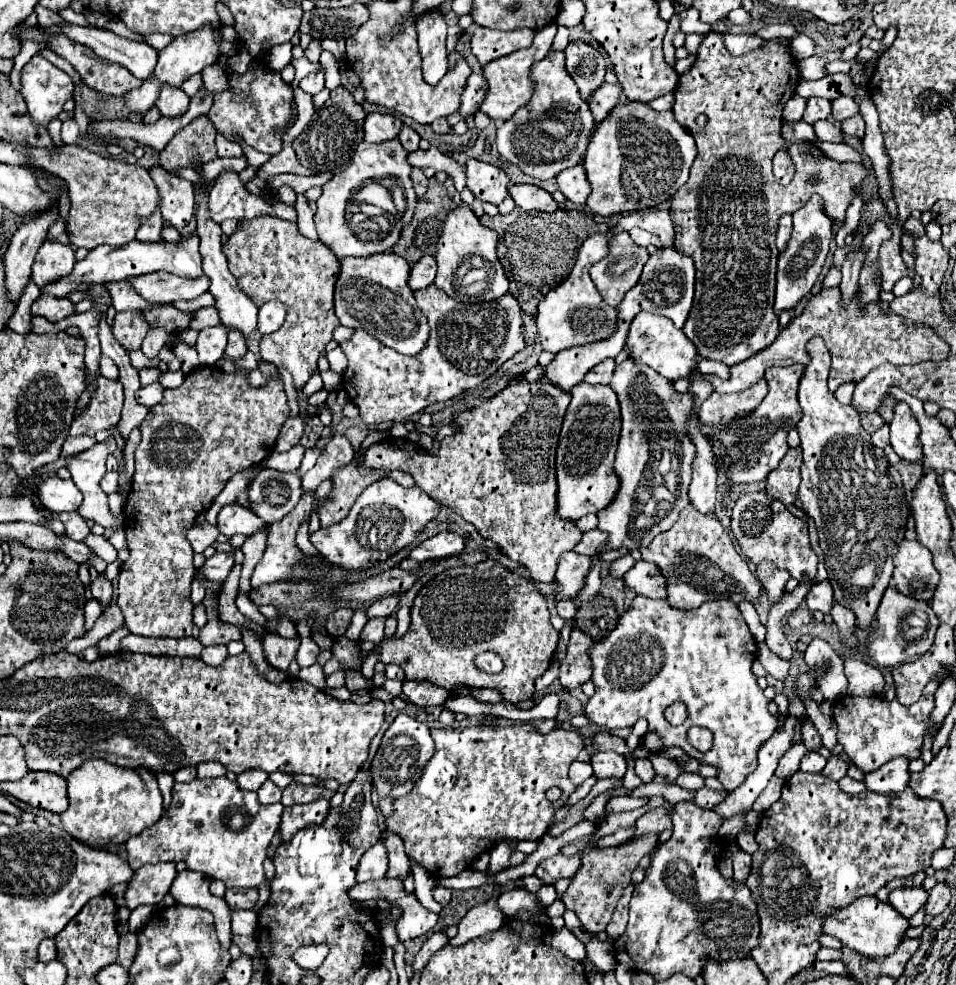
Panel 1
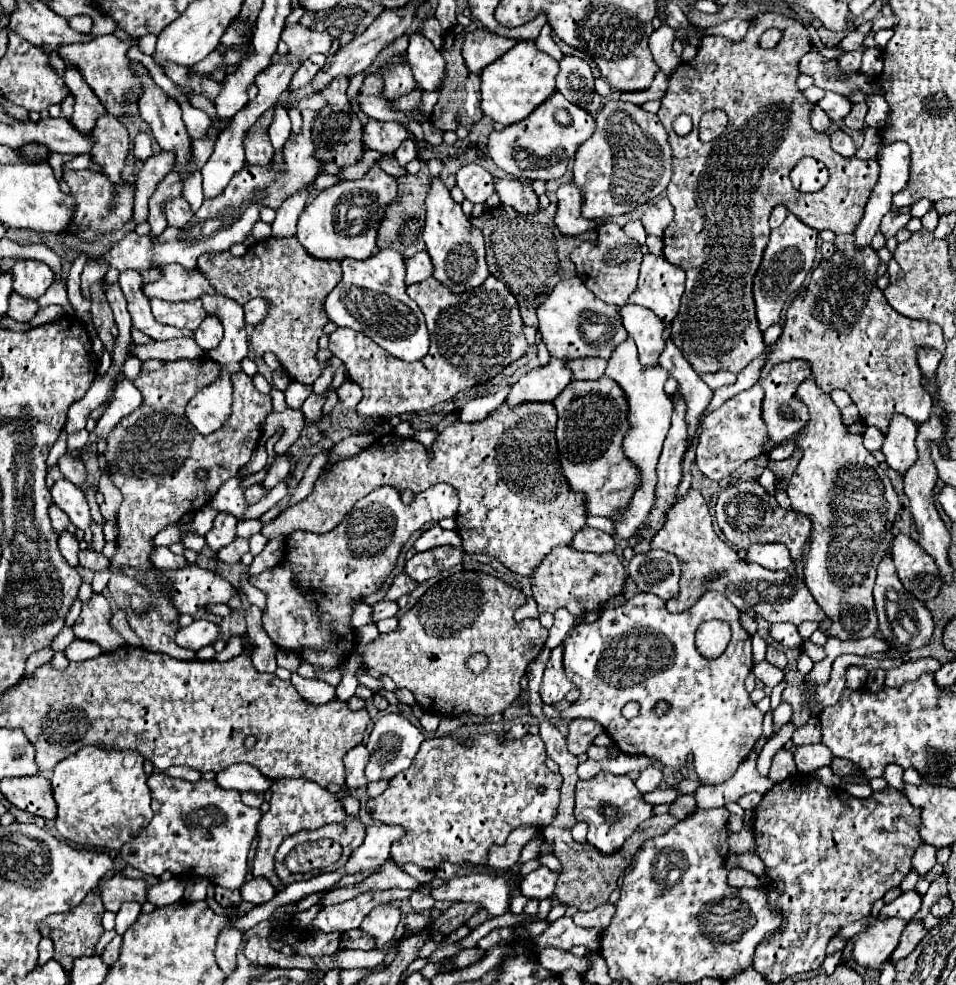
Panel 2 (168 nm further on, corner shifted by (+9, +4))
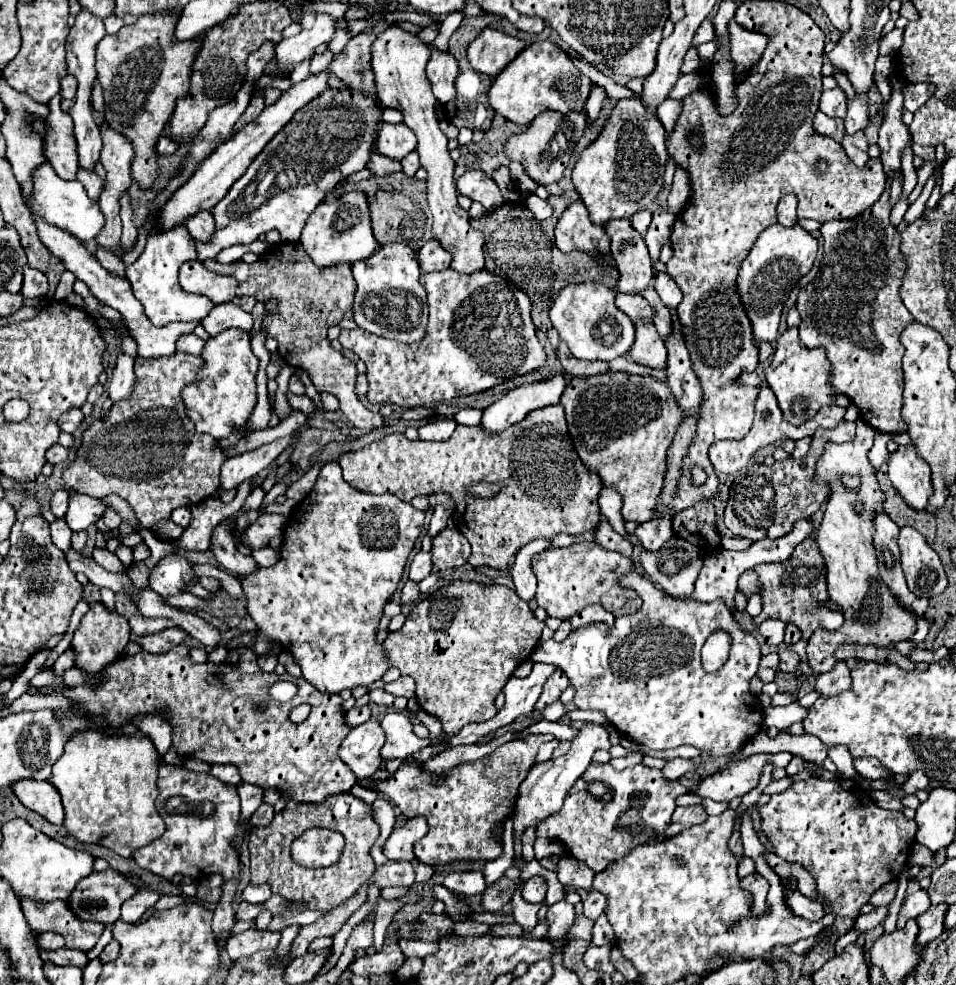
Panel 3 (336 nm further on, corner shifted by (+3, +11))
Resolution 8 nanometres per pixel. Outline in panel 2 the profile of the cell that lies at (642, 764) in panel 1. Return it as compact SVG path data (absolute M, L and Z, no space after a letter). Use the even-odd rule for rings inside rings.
M649 767L649 769L641 771L641 775L639 775L639 779L635 781L635 785L637 785L637 789L639 789L641 793L647 793L647 791L657 789L659 783L661 783L661 779L663 779L661 771L655 769L655 767Z

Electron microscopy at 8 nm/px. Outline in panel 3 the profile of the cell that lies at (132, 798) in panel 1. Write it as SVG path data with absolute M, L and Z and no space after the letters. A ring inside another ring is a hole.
M99 730L71 736L63 756L53 764L53 774L49 778L61 794L67 832L79 842L107 846L123 858L131 858L133 850L159 838L165 828L155 808L159 762L161 754L141 730L131 736L107 736Z

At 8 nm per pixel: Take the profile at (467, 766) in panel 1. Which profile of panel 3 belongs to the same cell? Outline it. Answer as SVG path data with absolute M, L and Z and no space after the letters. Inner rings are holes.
M551 734L527 736L527 740L513 740L499 746L491 758L475 764L461 764L447 774L445 782L435 784L431 774L423 774L421 764L403 764L395 774L385 778L372 776L356 779L356 783L374 791L383 792L391 804L405 816L425 816L429 834L415 844L415 858L429 866L451 862L487 862L503 854L501 842L493 838L493 826L503 822L515 806L519 784L531 770L537 750L543 742L553 740Z

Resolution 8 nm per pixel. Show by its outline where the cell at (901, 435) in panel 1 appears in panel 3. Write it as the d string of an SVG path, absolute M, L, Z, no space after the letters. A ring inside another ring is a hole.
M899 446L899 450L891 454L887 474L905 504L917 512L925 512L929 496L933 494L931 468L923 458L919 458L915 446Z

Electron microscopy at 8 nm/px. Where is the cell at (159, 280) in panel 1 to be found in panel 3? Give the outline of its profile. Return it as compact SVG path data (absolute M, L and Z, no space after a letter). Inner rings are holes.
M187 262L179 270L179 282L185 292L207 296L213 304L231 302L237 298L237 280L233 276L211 272L203 262Z

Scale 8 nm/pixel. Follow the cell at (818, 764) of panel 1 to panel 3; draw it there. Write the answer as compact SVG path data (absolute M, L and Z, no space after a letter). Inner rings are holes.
M843 746L831 748L829 750L829 758L835 762L837 772L839 772L839 778L853 778L857 774L857 770L853 766L853 758L847 752L847 748L843 748Z

